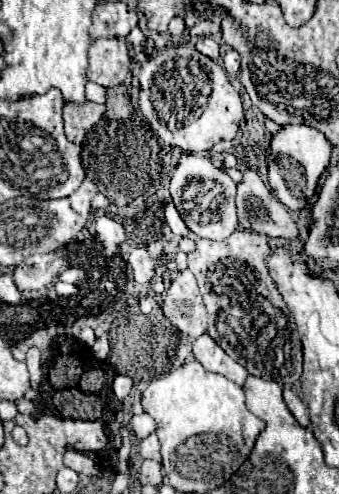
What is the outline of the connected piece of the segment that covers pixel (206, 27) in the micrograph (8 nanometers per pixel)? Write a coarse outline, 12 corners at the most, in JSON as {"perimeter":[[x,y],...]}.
{"perimeter":[[203,20],[193,26],[191,36],[219,36],[215,22]]}

